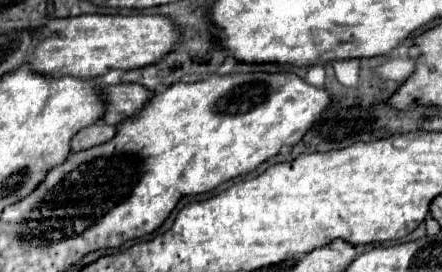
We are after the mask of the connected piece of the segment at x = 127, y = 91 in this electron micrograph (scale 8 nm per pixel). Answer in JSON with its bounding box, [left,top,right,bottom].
[103,84,151,124]

